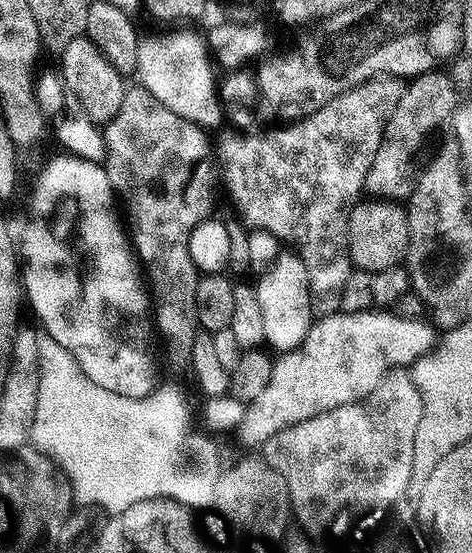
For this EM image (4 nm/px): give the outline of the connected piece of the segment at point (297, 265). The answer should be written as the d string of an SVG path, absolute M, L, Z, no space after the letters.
M282 253L271 265L269 271L261 276L256 283L260 310L264 317L264 337L269 346L275 347L275 352L281 353L296 349L304 341L304 337L310 332L312 322L312 296L308 285L306 270L304 265L298 260L298 256L293 253Z

